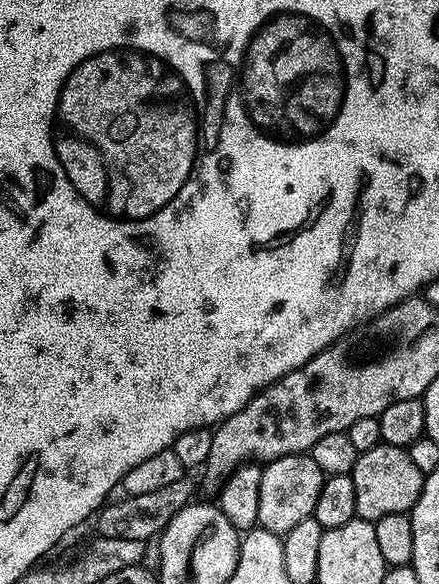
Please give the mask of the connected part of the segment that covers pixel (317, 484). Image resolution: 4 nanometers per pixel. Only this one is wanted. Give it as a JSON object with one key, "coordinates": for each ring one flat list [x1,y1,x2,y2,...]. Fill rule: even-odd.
{"coordinates":[[309,453,278,457,268,462,262,470,257,519,260,528,282,535,301,523,302,519,314,514,317,497,327,477]]}

